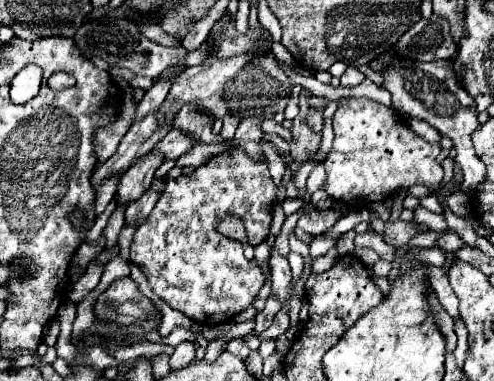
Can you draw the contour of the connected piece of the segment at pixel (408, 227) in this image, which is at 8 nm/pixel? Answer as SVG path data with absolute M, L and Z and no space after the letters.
M397 220L397 222L387 222L383 240L385 240L387 244L393 244L393 246L399 248L401 242L409 242L409 240L415 238L417 234L423 234L423 230L419 228L417 222L403 222L403 220Z

